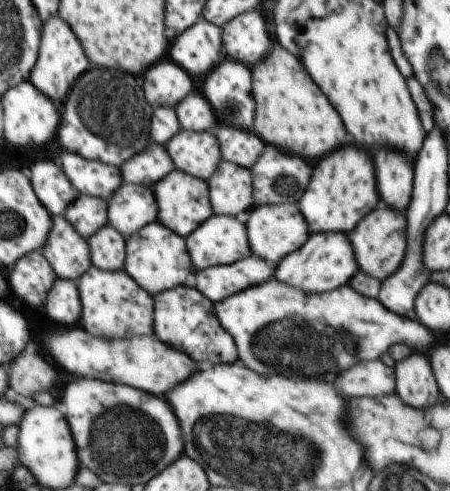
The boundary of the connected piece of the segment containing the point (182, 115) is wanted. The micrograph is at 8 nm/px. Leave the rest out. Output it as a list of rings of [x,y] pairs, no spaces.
[[[191,94],[174,107],[181,129],[195,132],[211,131],[217,124],[210,102],[199,94]]]

